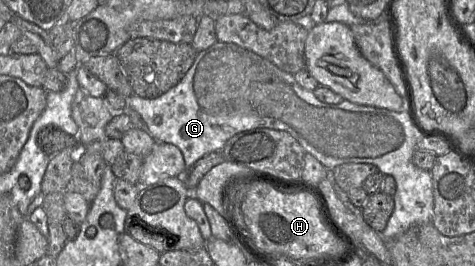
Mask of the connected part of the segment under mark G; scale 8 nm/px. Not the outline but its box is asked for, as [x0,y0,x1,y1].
[127,41,434,242]

